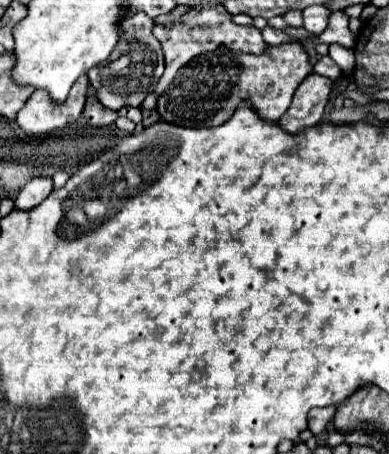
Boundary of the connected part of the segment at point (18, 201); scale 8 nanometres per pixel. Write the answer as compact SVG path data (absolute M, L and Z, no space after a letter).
M39 176L33 178L23 186L19 196L15 198L15 208L19 210L31 210L37 204L41 204L49 194L53 192L53 180L51 176Z

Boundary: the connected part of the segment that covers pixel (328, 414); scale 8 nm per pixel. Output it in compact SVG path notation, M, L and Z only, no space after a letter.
M313 408L313 410L309 410L307 430L309 430L313 436L319 436L319 434L325 430L325 426L331 422L335 410L337 410L337 408Z

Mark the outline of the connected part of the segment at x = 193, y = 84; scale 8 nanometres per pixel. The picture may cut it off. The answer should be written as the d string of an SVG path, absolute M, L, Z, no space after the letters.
M299 40L269 46L265 54L259 56L217 48L213 52L195 56L177 72L165 94L157 98L157 111L162 120L171 124L212 128L225 123L237 106L247 100L259 112L259 116L277 122L287 112L297 86L311 72L313 64L309 62L309 54Z

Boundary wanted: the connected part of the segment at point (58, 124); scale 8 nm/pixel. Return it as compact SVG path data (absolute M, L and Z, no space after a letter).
M81 74L63 104L53 104L49 92L35 90L29 96L27 104L19 110L17 124L27 134L47 134L73 124L83 112L87 88L89 88L89 78L87 74Z

